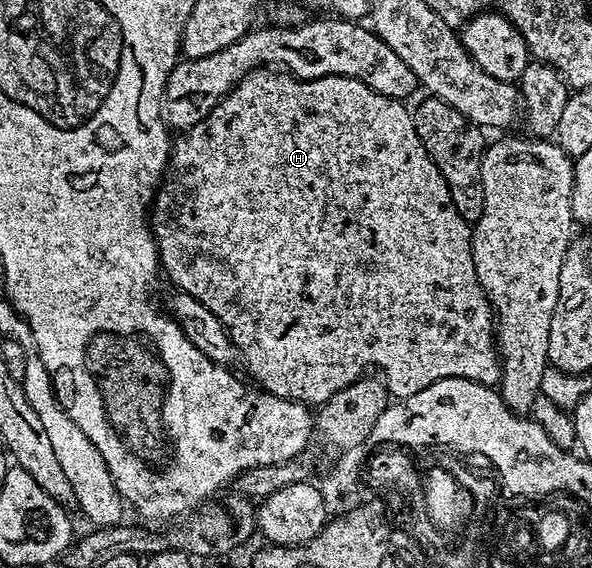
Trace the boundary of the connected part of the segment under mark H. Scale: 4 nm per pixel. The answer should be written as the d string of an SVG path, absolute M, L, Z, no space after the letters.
M264 66L256 68L247 76L242 76L238 84L219 101L219 105L206 118L197 122L197 126L186 129L180 135L183 137L180 140L178 137L172 143L171 157L167 159L167 171L164 172L163 178L159 182L159 191L155 193L155 199L149 213L151 234L155 237L155 248L159 252L159 263L165 276L167 272L168 278L175 283L174 287L178 291L193 294L193 298L197 298L197 302L209 306L209 310L213 310L213 314L217 314L217 318L227 327L227 333L238 346L242 363L244 365L247 363L247 368L251 371L252 376L250 379L262 391L272 392L273 395L282 400L296 400L298 404L322 406L329 398L333 398L333 394L337 394L337 390L345 390L345 386L349 386L368 370L375 368L380 368L380 370L375 370L381 373L382 379L387 385L388 393L399 400L409 398L413 394L433 386L433 382L445 378L472 380L488 386L495 386L500 383L501 369L499 367L499 350L495 342L493 313L491 304L487 300L486 294L483 293L481 282L477 278L477 270L473 266L471 228L468 221L463 220L461 214L457 214L457 206L453 206L453 198L449 194L449 186L445 186L445 178L441 178L441 170L437 170L437 166L433 166L433 158L429 158L425 146L421 146L421 138L417 138L412 109L406 108L407 106L402 100L394 100L385 94L377 94L377 90L365 86L365 82L361 82L357 78L326 76L316 80L299 80L289 72L272 70L270 67Z

